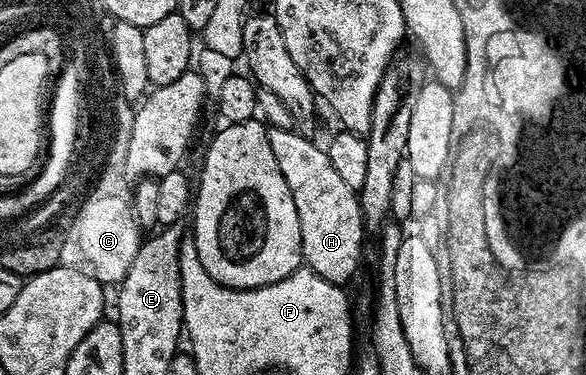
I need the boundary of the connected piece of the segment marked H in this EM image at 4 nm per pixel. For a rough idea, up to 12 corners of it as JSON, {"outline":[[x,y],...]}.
{"outline":[[270,129],[305,268],[345,286],[368,236],[358,193],[302,131]]}

